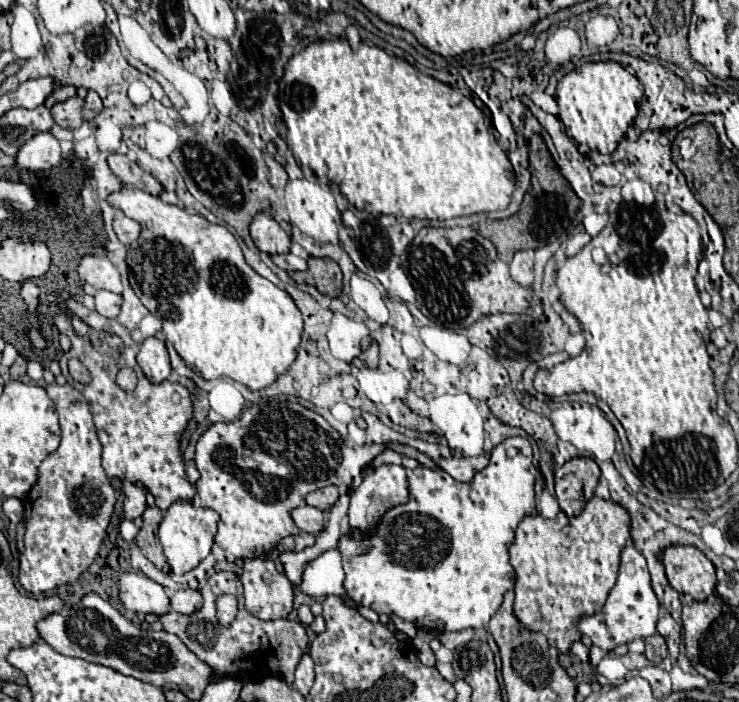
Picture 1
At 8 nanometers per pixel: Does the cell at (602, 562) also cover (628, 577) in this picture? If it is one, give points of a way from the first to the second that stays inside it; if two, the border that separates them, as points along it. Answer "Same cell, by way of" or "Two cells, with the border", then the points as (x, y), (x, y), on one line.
Two cells, with the border (587, 617), (592, 617), (603, 609), (611, 589), (613, 589), (617, 582), (621, 551), (625, 548), (626, 542), (630, 540)

